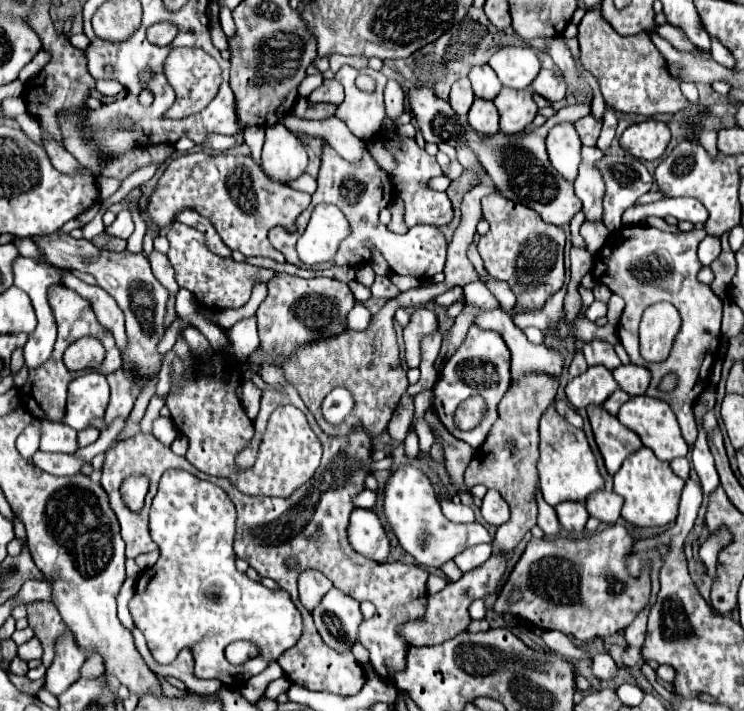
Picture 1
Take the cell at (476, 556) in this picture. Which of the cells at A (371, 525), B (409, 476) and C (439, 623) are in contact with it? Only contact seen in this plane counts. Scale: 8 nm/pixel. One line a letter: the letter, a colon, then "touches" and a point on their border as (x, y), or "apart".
A: apart
B: touches (470, 547)
C: touches (480, 564)

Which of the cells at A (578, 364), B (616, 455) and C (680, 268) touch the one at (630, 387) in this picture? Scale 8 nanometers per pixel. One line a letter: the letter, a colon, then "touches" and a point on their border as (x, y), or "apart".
A: apart
B: apart
C: touches (647, 370)

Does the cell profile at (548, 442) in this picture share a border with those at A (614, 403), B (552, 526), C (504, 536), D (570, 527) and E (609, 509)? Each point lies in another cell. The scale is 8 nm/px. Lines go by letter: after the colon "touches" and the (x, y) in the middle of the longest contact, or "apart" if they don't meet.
A: apart
B: touches (545, 499)
C: touches (538, 445)
D: touches (570, 500)
E: touches (593, 492)

